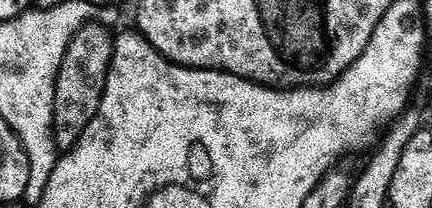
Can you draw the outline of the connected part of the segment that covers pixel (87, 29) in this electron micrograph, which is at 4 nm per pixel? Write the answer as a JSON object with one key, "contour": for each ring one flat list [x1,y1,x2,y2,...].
{"contour":[[92,21,80,26,72,37,56,77,55,103,53,104,53,138,58,150,68,151,77,145,83,130,93,121,101,106,106,75,113,58,114,34]]}

